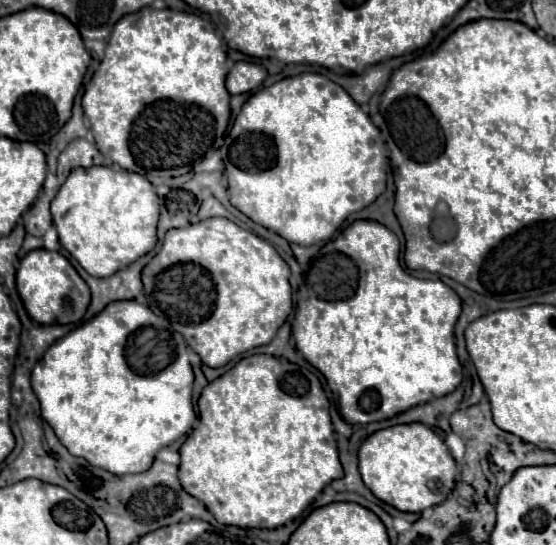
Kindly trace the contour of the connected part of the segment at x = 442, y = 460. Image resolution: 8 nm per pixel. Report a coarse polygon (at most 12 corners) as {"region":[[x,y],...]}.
{"region":[[423,423],[359,447],[369,491],[399,511],[447,499],[457,465]]}

